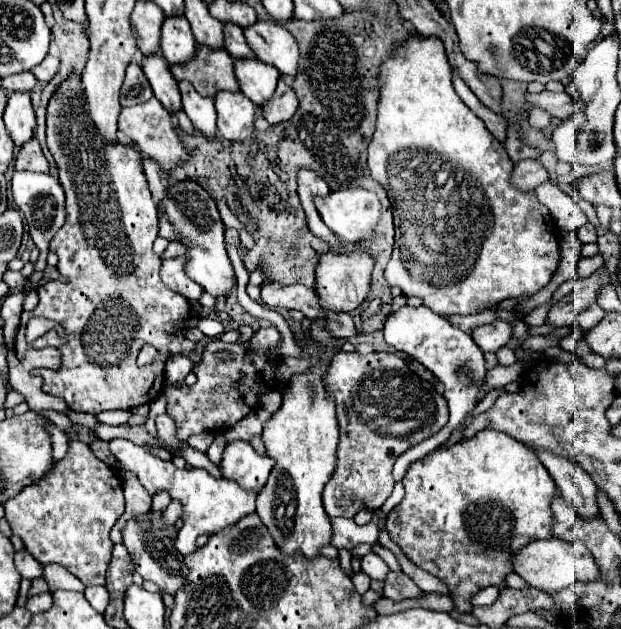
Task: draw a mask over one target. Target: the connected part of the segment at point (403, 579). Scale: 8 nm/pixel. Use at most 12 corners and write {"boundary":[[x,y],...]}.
{"boundary":[[389,571],[385,597],[403,601],[421,591],[403,571]]}

